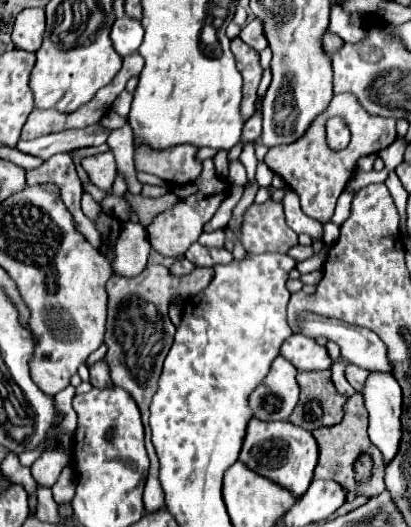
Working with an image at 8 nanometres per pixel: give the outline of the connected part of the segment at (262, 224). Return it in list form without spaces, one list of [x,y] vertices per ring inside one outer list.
[[[267,201],[267,203],[253,203],[247,213],[245,213],[245,221],[243,221],[243,245],[247,253],[287,253],[288,249],[298,244],[298,237],[288,227],[283,213],[283,205],[275,203],[275,201]]]

